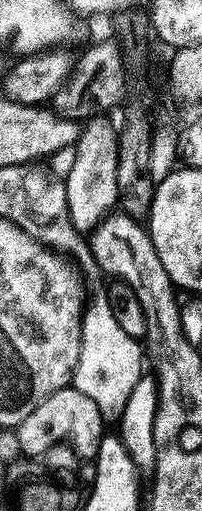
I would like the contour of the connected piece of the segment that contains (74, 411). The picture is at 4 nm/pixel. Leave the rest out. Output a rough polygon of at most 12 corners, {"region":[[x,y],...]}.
{"region":[[67,386],[16,431],[23,457],[69,442],[98,455],[104,421],[88,394]]}

